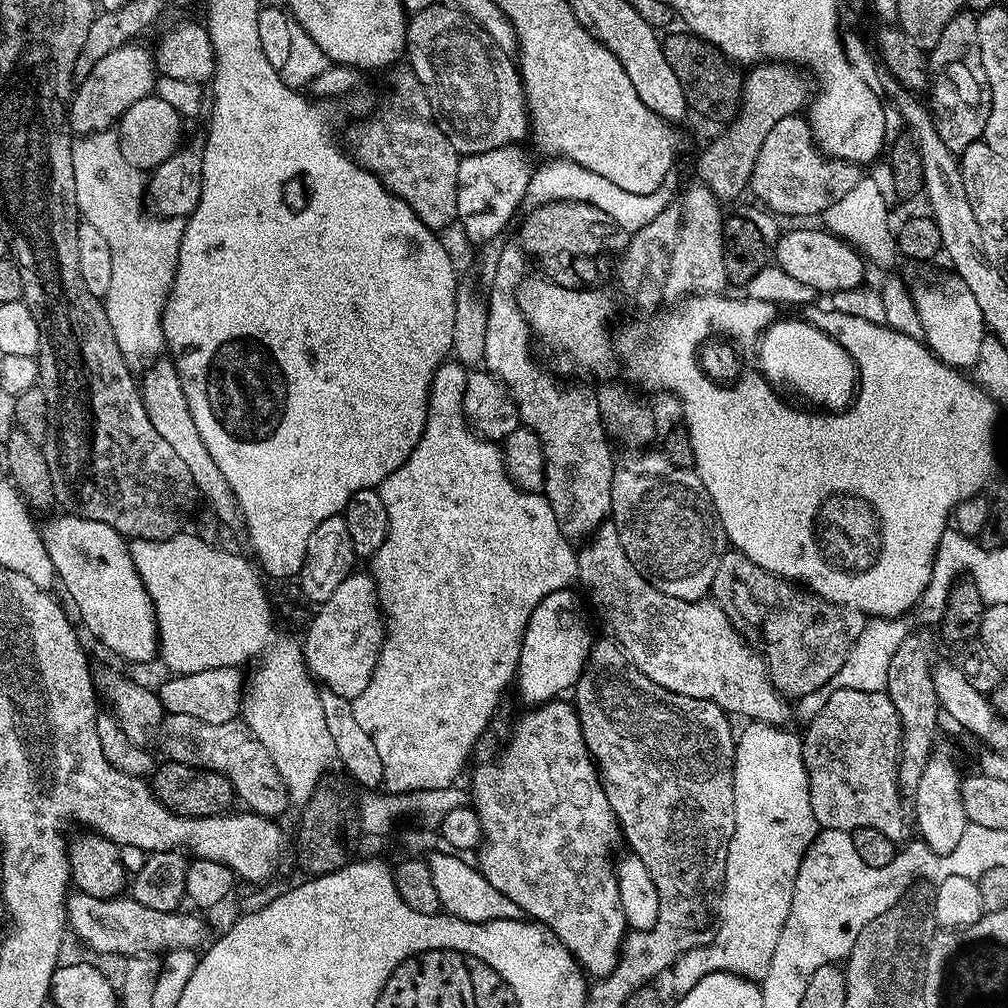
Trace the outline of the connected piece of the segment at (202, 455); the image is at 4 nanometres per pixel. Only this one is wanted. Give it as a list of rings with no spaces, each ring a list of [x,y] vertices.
[[[168,360],[162,361],[153,361],[152,369],[145,374],[144,380],[142,376],[140,389],[146,406],[146,414],[154,426],[154,430],[158,430],[158,434],[162,434],[162,438],[166,438],[166,442],[170,442],[170,446],[174,446],[174,450],[178,454],[178,458],[182,458],[186,470],[190,470],[196,483],[199,499],[203,503],[205,500],[212,507],[213,514],[230,531],[243,533],[244,516],[240,513],[240,503],[234,498],[234,490],[230,490],[230,484],[218,470],[214,458],[210,458],[210,450],[206,450],[206,442],[202,442],[202,434],[198,434],[198,426],[194,426],[194,418],[190,414],[190,406],[186,402],[186,394],[182,390],[182,382],[180,375],[176,372],[175,363]]]

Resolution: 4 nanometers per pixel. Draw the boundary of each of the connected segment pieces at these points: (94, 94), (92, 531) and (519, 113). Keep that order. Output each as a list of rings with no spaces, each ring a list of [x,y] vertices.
[[[131,42],[120,49],[112,50],[96,62],[91,72],[79,81],[68,106],[68,124],[73,133],[78,132],[77,135],[85,136],[107,131],[130,105],[153,93],[156,62],[151,51],[149,54],[144,47],[137,44]]]
[[[59,514],[48,525],[42,528],[42,539],[44,541],[44,549],[52,563],[52,571],[64,583],[64,588],[68,591],[68,596],[72,599],[74,607],[80,611],[80,620],[88,627],[88,632],[96,640],[101,640],[110,651],[116,656],[121,656],[124,660],[133,660],[136,664],[144,664],[147,660],[155,661],[158,656],[158,633],[156,631],[156,608],[152,604],[150,594],[146,590],[146,586],[142,582],[142,578],[138,574],[138,570],[132,561],[132,554],[129,545],[126,543],[125,537],[121,536],[119,532],[115,532],[110,526],[106,526],[106,522],[94,522],[87,520],[81,516],[74,516],[71,514]]]
[[[434,2],[420,12],[411,13],[404,47],[407,67],[412,69],[418,82],[422,82],[442,134],[446,134],[450,146],[454,146],[461,157],[473,156],[491,148],[506,148],[529,135],[524,84],[520,81],[513,57],[501,50],[494,38],[490,38],[490,34],[486,34],[486,30],[482,30],[482,26],[475,24],[465,12],[459,12],[451,3]]]

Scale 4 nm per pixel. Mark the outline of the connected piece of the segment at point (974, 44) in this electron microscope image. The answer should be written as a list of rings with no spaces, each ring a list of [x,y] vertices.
[[[962,10],[942,30],[942,38],[930,50],[930,93],[933,115],[932,124],[938,138],[953,154],[966,150],[974,141],[983,137],[986,122],[990,118],[992,95],[986,78],[986,66],[982,66],[982,50],[978,42],[977,13]]]

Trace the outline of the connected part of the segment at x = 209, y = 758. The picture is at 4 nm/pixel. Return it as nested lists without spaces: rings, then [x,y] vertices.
[[[168,714],[164,718],[159,744],[169,761],[222,774],[232,783],[239,803],[244,803],[245,809],[258,816],[280,818],[290,808],[288,791],[282,774],[278,774],[278,766],[274,766],[274,758],[266,746],[258,742],[252,729],[239,719],[223,722],[222,725],[208,725],[196,717]]]

